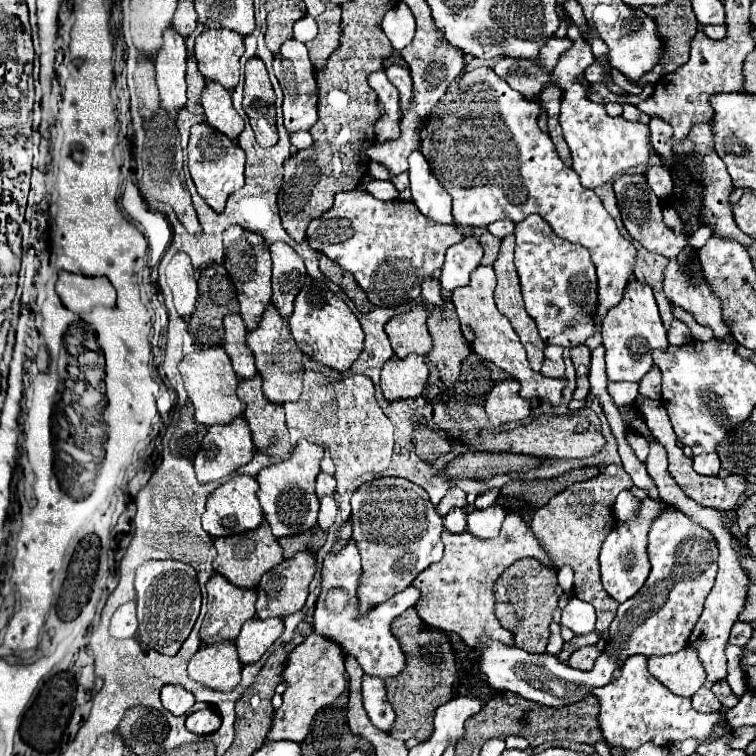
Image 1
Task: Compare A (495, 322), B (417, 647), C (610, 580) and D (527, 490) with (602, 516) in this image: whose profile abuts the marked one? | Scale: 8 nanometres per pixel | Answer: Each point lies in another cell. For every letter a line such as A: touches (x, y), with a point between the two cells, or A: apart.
A: apart
B: apart
C: touches (599, 567)
D: touches (553, 496)

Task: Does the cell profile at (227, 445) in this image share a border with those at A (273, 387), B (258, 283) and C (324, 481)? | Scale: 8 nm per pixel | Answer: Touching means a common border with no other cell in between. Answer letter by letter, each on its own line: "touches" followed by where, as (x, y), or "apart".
A: apart
B: apart
C: apart

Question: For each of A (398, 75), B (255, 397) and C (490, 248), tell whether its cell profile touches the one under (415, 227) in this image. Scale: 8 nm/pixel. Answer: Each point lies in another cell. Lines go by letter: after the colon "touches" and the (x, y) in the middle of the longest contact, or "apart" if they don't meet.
A: apart
B: apart
C: apart

